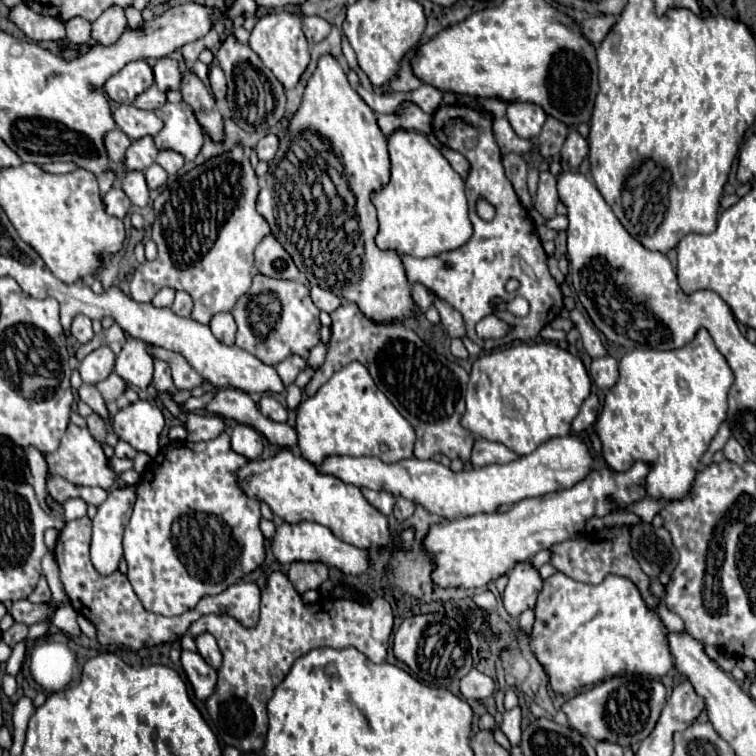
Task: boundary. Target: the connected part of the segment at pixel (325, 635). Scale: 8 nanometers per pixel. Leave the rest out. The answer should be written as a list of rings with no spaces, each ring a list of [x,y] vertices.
[[[272,573],[268,577],[267,586],[261,589],[260,619],[254,627],[245,628],[233,617],[221,614],[204,615],[194,621],[190,625],[190,635],[214,635],[224,657],[218,671],[216,689],[206,701],[206,711],[220,741],[224,745],[236,747],[242,755],[252,751],[256,755],[262,753],[264,733],[268,731],[268,697],[272,697],[272,689],[280,685],[298,657],[310,653],[316,647],[356,647],[372,663],[382,663],[388,653],[392,625],[392,609],[382,597],[376,597],[372,605],[338,599],[318,601],[316,605],[308,607],[300,601],[300,595],[282,573]]]

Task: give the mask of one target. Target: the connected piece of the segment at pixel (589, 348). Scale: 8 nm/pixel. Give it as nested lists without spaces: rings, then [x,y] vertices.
[[[582,315],[572,317],[572,321],[576,323],[576,327],[578,327],[578,331],[580,331],[580,337],[582,337],[582,343],[584,343],[586,353],[588,353],[590,357],[604,357],[604,355],[606,355],[606,349],[604,349],[602,341],[600,341],[596,329],[594,329],[592,325],[588,325]]]

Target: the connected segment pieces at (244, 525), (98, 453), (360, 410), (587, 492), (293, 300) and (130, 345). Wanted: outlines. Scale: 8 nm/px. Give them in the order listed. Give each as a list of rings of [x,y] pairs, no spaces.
[[[222,433],[220,437],[216,437],[212,441],[206,441],[206,443],[172,441],[172,443],[164,445],[154,459],[150,459],[146,471],[142,473],[142,477],[138,481],[140,485],[136,487],[136,503],[134,503],[134,509],[132,509],[132,517],[130,517],[128,525],[126,525],[126,533],[124,533],[124,559],[128,563],[128,581],[130,581],[134,593],[138,595],[138,599],[144,605],[146,611],[152,611],[152,613],[158,613],[158,615],[164,615],[164,617],[182,615],[184,611],[194,609],[200,599],[222,593],[232,583],[240,581],[244,575],[252,573],[254,569],[258,569],[264,563],[264,559],[266,559],[266,541],[264,541],[264,535],[260,531],[260,519],[262,519],[262,515],[260,515],[260,503],[256,499],[246,497],[238,489],[238,485],[236,485],[236,469],[240,469],[246,461],[248,461],[246,457],[240,457],[238,453],[232,453],[228,433]]]
[[[68,425],[62,441],[60,441],[60,449],[52,455],[46,455],[46,461],[50,465],[50,473],[56,473],[76,485],[100,485],[102,489],[110,489],[116,481],[116,473],[110,469],[108,459],[102,451],[102,445],[90,435],[88,429],[76,427],[76,425]]]
[[[350,363],[324,383],[318,393],[300,403],[296,413],[296,433],[300,455],[320,467],[332,455],[378,457],[384,463],[410,459],[414,451],[414,429],[396,411],[396,407],[376,389],[372,377],[360,363]]]
[[[636,463],[626,473],[614,473],[612,469],[596,469],[570,489],[518,501],[506,513],[482,513],[476,517],[460,517],[430,525],[426,537],[422,539],[422,545],[424,551],[430,555],[432,563],[436,565],[430,575],[432,583],[442,589],[476,589],[494,583],[498,577],[508,575],[508,571],[516,563],[528,561],[538,551],[550,549],[560,541],[578,537],[590,517],[602,517],[612,511],[614,507],[606,501],[606,497],[612,495],[616,499],[616,505],[628,505],[644,499],[646,473],[646,463]]]
[[[256,275],[252,287],[236,303],[232,315],[238,325],[236,345],[268,365],[278,365],[290,355],[308,359],[310,349],[320,343],[320,319],[318,309],[310,299],[310,289],[298,281],[274,279]]]
[[[128,339],[120,355],[116,357],[114,371],[130,383],[138,383],[138,389],[146,389],[153,379],[154,364],[140,339]]]

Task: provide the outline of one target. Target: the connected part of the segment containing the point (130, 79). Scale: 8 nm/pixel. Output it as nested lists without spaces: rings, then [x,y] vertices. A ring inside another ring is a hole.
[[[132,61],[106,81],[106,91],[116,103],[132,103],[136,95],[154,83],[152,67],[146,61]]]

